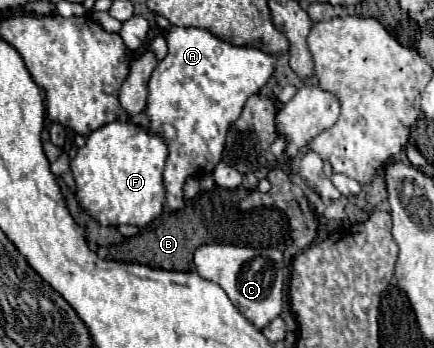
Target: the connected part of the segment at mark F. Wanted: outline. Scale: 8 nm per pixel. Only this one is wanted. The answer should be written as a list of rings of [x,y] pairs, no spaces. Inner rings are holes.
[[[113,121],[93,131],[71,161],[79,203],[101,225],[143,227],[161,215],[165,205],[163,165],[167,145],[157,133],[149,133],[131,121]]]

